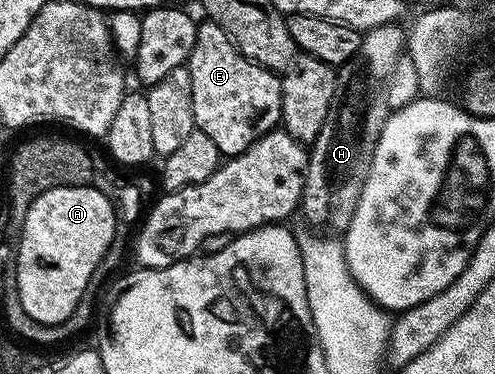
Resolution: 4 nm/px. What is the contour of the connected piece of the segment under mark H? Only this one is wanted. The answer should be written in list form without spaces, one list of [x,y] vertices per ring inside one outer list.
[[[394,22],[369,29],[362,35],[361,45],[353,58],[337,68],[335,98],[331,98],[327,122],[323,122],[323,130],[319,130],[319,134],[308,149],[309,162],[305,165],[305,185],[301,191],[299,205],[300,214],[305,215],[317,227],[314,229],[328,230],[333,234],[344,233],[359,206],[359,198],[363,194],[363,186],[371,170],[375,146],[379,142],[379,134],[387,119],[387,109],[382,99],[383,89],[389,81],[391,70],[395,70],[395,62],[399,62],[407,48],[407,32],[404,27],[401,29],[401,26],[400,23]]]

